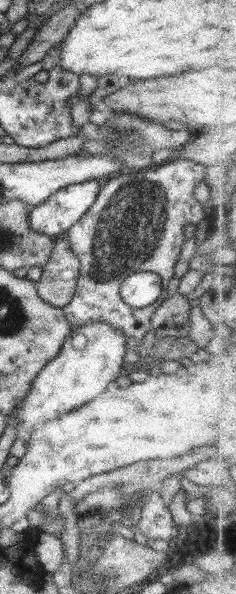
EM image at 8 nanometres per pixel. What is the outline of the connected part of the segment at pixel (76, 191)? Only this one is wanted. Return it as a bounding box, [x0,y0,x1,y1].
[28,179,100,238]

